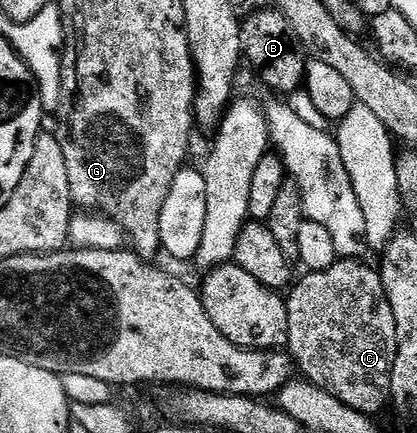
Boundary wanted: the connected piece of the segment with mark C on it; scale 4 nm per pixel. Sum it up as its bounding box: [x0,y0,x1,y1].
[285,258,398,414]

